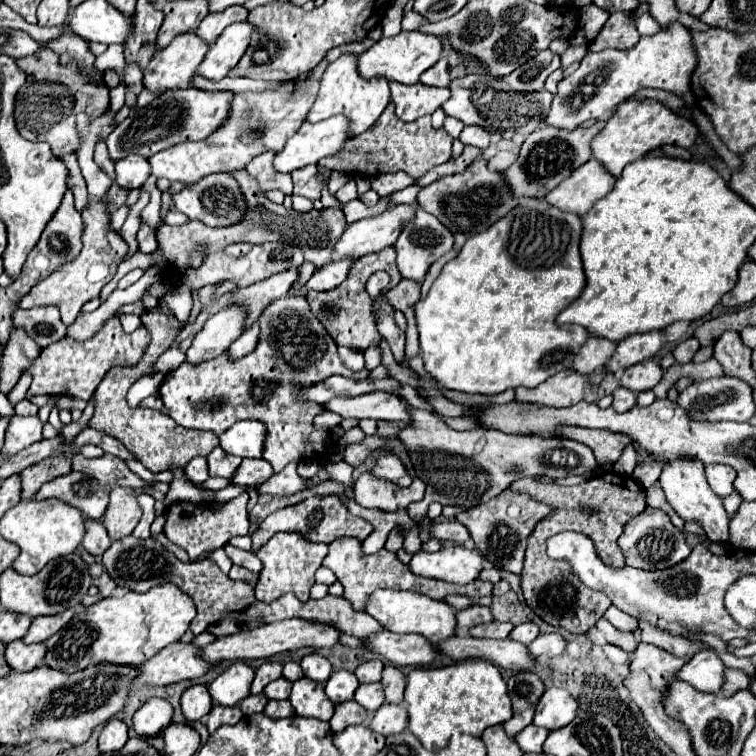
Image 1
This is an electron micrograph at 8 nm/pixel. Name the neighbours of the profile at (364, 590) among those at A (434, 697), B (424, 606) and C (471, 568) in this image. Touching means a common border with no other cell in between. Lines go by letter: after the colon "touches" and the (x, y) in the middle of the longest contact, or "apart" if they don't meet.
A: apart
B: touches (402, 589)
C: touches (440, 578)

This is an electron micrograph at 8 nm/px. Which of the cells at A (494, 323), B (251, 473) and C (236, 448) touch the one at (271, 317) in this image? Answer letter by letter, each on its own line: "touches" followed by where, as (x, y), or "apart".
A: apart
B: touches (269, 463)
C: touches (265, 428)

